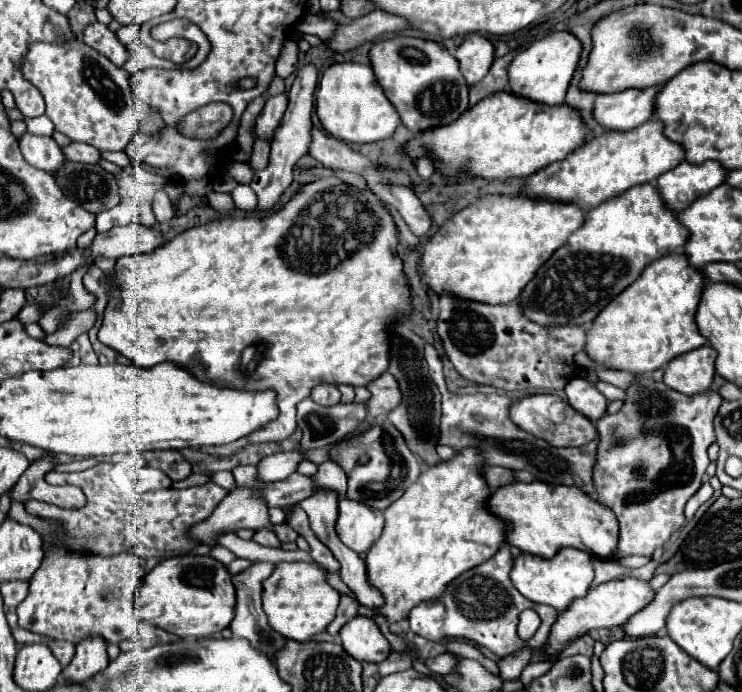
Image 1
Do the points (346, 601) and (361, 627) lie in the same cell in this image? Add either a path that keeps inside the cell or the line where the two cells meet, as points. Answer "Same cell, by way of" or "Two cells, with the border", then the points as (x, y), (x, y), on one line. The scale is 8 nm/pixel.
Two cells, with the border (337, 639), (339, 632), (341, 631), (341, 628), (345, 624), (347, 624), (349, 620), (356, 618), (359, 614)

